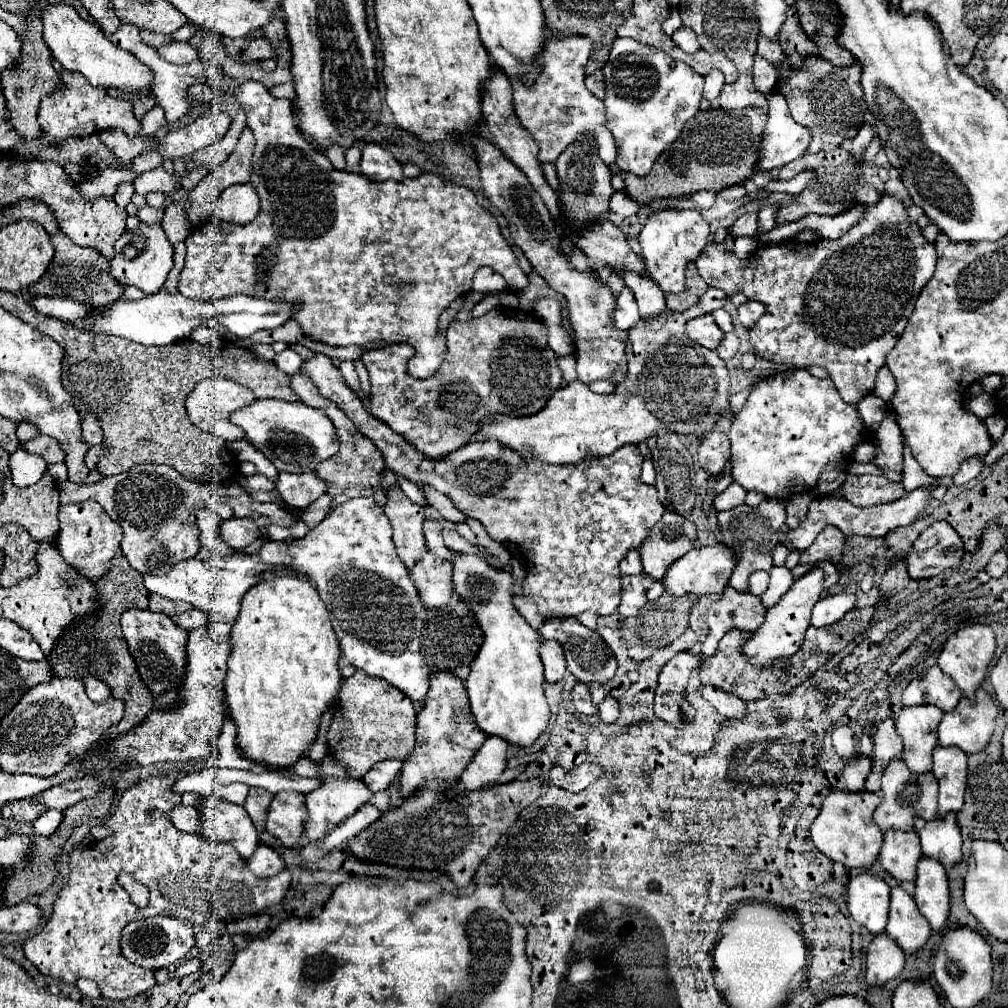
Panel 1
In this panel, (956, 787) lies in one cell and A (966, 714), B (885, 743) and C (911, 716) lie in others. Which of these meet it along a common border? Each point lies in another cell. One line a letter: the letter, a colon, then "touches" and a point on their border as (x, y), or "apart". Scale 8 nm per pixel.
A: touches (954, 746)
B: apart
C: touches (932, 757)

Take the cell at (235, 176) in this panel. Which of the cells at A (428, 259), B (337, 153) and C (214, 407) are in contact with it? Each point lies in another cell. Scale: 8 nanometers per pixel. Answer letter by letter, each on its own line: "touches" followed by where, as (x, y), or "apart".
A: touches (253, 151)
B: apart
C: apart

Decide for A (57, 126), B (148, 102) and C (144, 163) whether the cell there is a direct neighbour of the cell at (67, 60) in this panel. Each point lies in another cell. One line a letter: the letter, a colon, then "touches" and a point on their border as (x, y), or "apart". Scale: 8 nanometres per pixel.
A: touches (84, 77)
B: touches (127, 92)
C: apart

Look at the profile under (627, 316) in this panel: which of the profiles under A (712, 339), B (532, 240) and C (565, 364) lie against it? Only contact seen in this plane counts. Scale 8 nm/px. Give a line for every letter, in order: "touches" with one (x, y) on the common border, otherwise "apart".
A: apart
B: touches (613, 318)
C: apart

